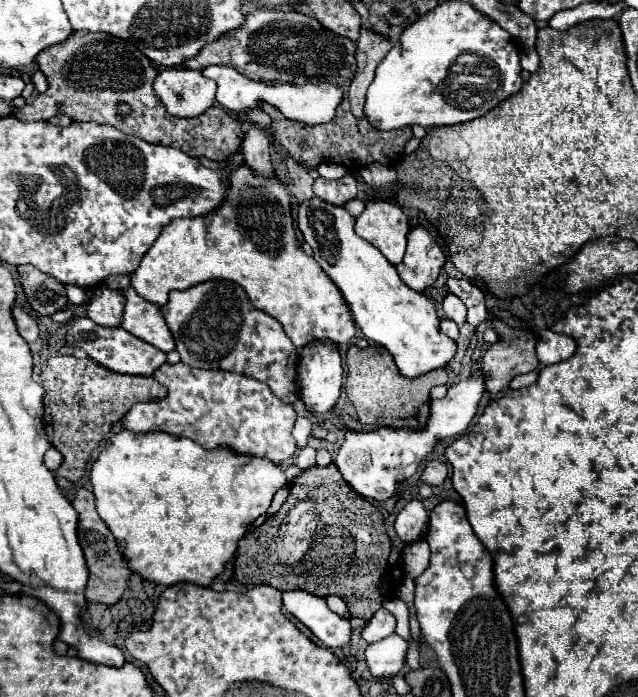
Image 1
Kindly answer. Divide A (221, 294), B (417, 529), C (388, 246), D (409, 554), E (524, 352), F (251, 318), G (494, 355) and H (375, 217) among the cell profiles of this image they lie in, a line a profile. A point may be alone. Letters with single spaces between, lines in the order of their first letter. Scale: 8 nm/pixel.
A F
B
C H
D
E G

